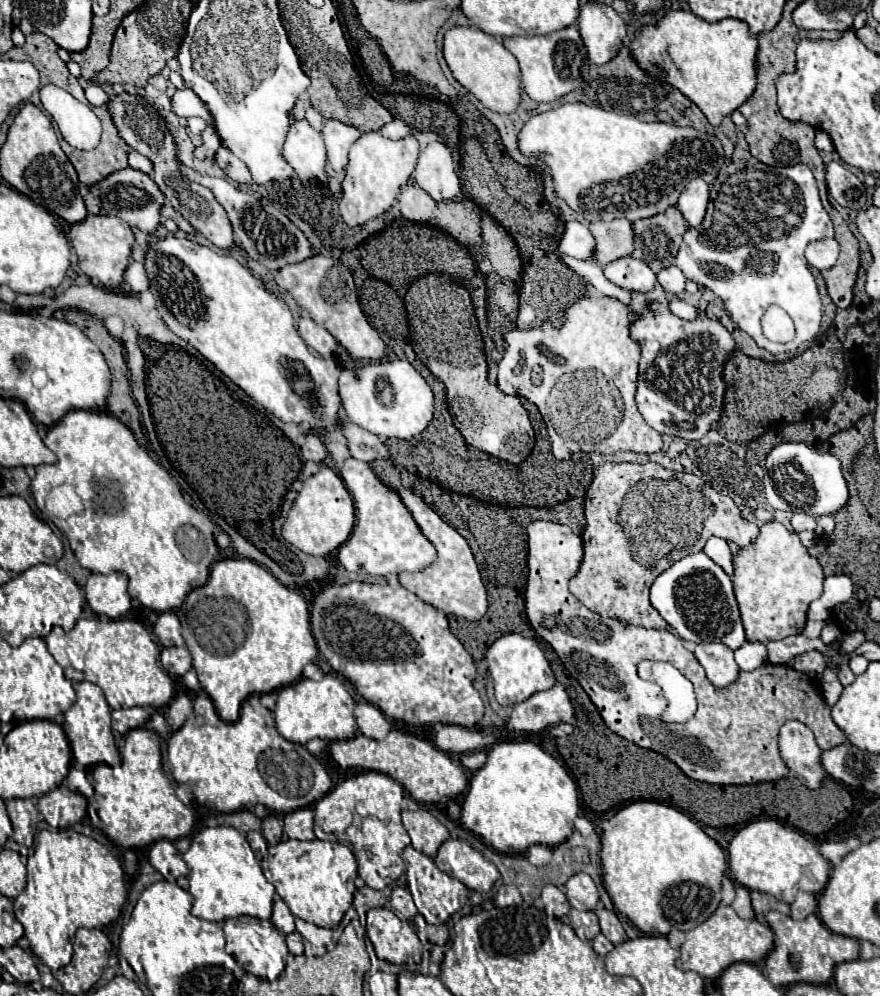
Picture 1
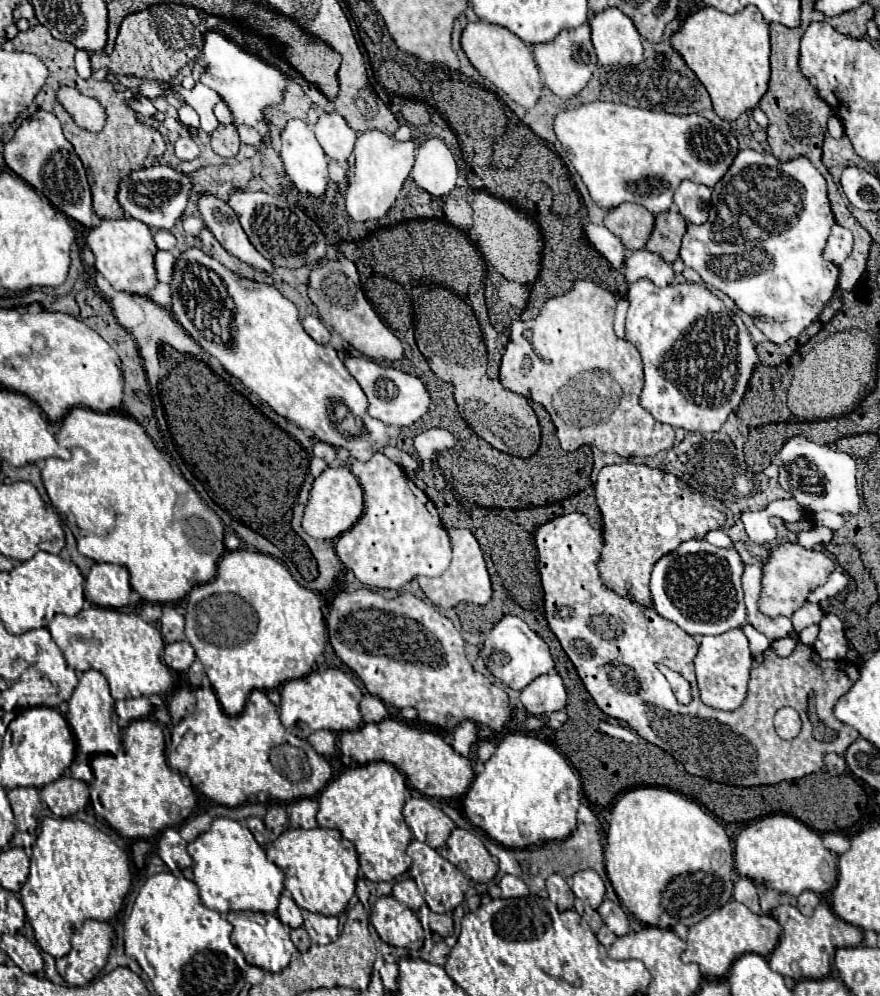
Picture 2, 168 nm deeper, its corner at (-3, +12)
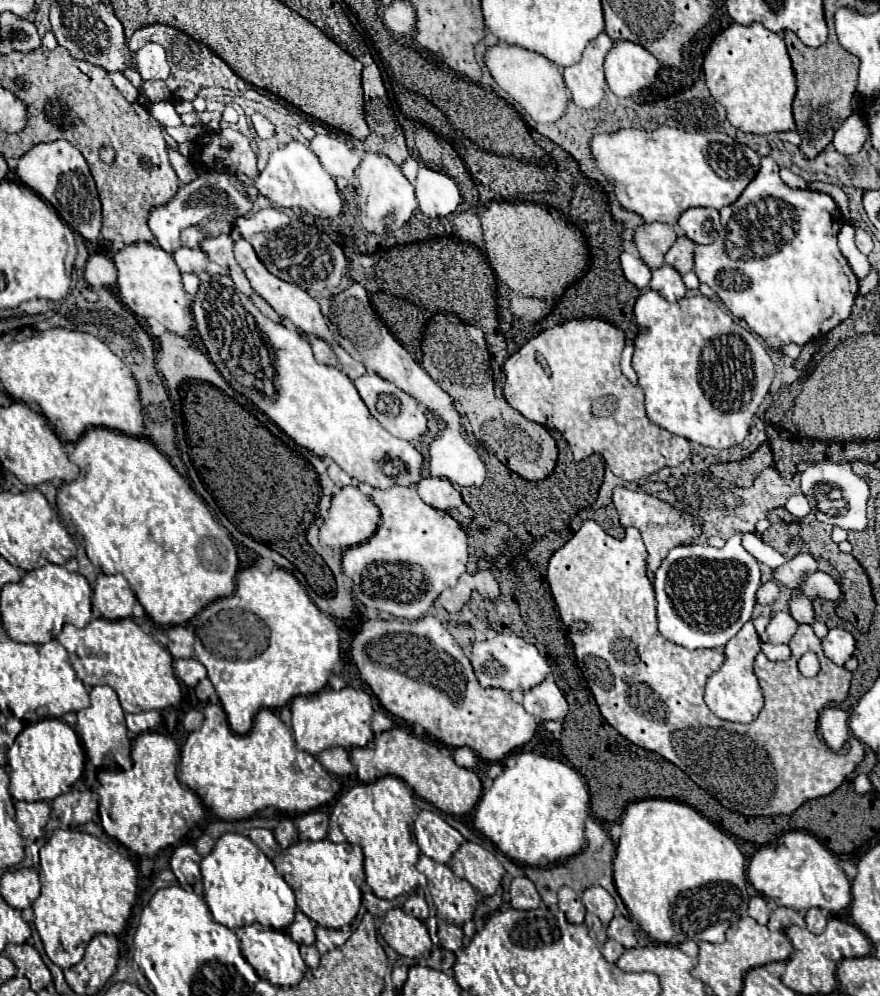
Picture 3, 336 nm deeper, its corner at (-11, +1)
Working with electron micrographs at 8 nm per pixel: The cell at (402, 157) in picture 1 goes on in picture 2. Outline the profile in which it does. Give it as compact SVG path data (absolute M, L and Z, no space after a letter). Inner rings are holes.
M366 131L356 139L354 147L356 163L354 163L354 177L348 183L346 191L346 209L354 221L368 221L384 217L390 207L394 205L404 181L408 179L412 165L414 165L414 143L398 143L396 139L380 133L380 131Z

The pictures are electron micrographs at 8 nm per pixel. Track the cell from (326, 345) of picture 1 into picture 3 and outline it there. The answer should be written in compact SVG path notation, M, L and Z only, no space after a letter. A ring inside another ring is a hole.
M314 338L312 340L312 350L314 350L314 356L316 360L320 360L322 364L328 364L328 366L336 366L338 364L338 358L334 354L334 350L330 348L330 344L322 338Z

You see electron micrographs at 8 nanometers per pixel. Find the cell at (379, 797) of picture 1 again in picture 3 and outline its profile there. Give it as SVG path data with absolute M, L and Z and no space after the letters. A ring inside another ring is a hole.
M382 776L376 782L356 784L346 794L342 794L330 814L330 828L328 814L320 810L302 814L296 820L296 826L300 841L324 840L328 834L328 840L336 844L350 842L362 846L366 884L376 896L392 900L396 896L418 890L422 882L422 874L416 868L420 848L412 834L414 816L414 792L408 788L408 784L404 784L404 780L396 776Z

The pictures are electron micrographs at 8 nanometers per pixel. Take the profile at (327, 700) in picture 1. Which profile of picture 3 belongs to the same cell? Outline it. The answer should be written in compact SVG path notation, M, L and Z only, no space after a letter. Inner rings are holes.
M350 686L342 690L324 688L316 694L296 696L290 708L292 708L292 730L296 746L312 756L332 746L342 746L342 748L364 746L372 738L370 718L374 710L372 710L372 700L364 690L356 690Z

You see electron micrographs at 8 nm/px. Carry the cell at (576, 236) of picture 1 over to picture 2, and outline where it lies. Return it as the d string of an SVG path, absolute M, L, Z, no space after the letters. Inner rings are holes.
M588 223L586 225L586 235L588 235L588 241L592 243L592 247L596 251L600 251L614 269L622 269L624 265L624 257L628 255L628 251L624 249L622 241L610 233L604 225L594 225L594 223Z

